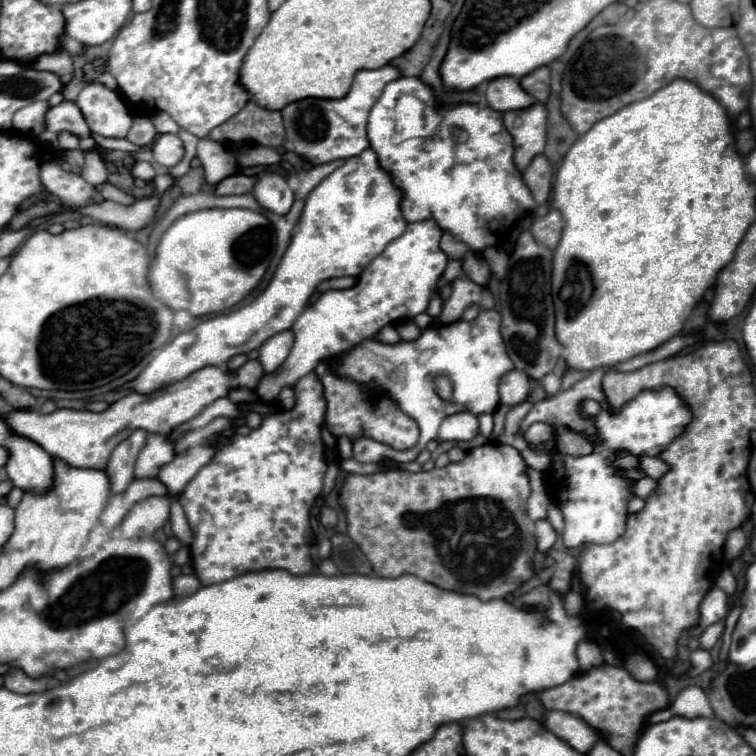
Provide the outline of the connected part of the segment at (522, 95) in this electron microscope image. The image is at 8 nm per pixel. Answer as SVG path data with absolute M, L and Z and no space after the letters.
M505 76L495 78L487 84L487 104L497 112L507 112L529 108L535 104L535 100L521 88L517 78Z

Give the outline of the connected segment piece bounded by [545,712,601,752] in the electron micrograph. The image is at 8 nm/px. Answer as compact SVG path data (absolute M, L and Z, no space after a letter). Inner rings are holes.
M547 712L545 726L579 752L589 752L601 738L593 728L589 728L589 724L585 724L585 720L569 716L569 712Z

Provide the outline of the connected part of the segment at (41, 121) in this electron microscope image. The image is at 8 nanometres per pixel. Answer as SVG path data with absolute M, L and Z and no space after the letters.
M33 102L13 116L13 128L15 130L43 130L45 128L45 112L49 110L49 102Z

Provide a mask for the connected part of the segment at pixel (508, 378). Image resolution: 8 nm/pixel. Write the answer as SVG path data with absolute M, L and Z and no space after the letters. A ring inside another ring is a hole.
M517 368L509 370L501 378L501 384L499 384L501 404L515 406L515 404L523 402L527 398L527 394L529 394L529 388L531 388L531 382L529 382L529 376L525 376L525 372L521 372Z

